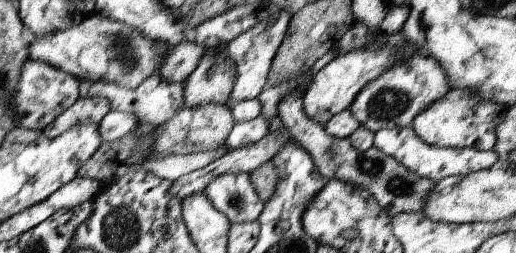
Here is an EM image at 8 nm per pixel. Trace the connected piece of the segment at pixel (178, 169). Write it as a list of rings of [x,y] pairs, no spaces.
[[[227,144],[212,149],[211,151],[199,152],[189,155],[167,155],[162,159],[145,159],[143,161],[143,170],[151,171],[155,173],[161,179],[167,179],[167,181],[175,181],[187,173],[191,173],[197,169],[213,163],[216,159],[219,159],[223,154],[229,151]]]

